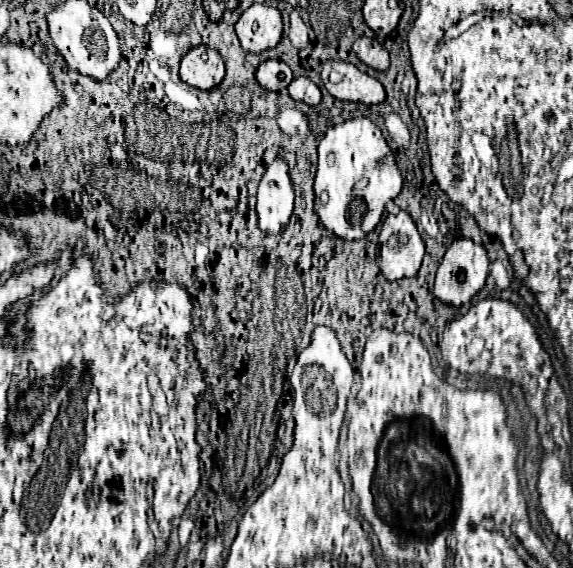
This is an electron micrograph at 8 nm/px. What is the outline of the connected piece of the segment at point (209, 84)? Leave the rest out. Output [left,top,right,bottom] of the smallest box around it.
[180,45,224,91]

